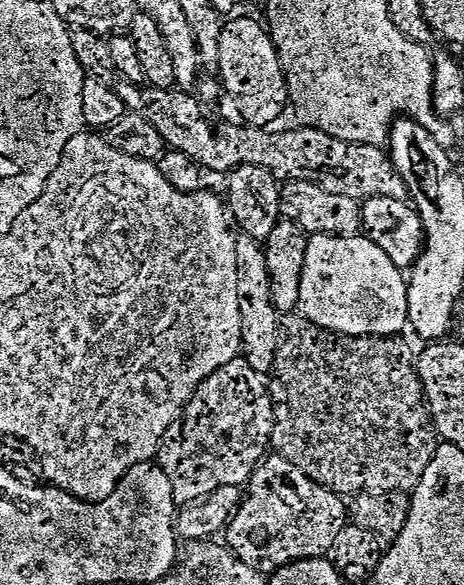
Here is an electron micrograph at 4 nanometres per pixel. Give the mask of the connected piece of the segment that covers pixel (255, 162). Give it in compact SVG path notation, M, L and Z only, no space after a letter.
M120 79L114 89L121 102L125 102L128 112L145 118L145 122L150 122L157 134L165 138L168 149L189 154L189 158L196 160L199 167L208 173L230 174L248 164L269 170L280 182L313 182L325 190L333 190L333 194L345 194L345 198L360 202L378 196L408 199L405 178L401 178L397 166L383 148L345 142L341 138L333 138L333 134L306 126L291 128L288 132L271 132L275 130L250 126L234 128L231 124L214 128L207 121L198 98L187 93L190 91L130 84L124 79Z

